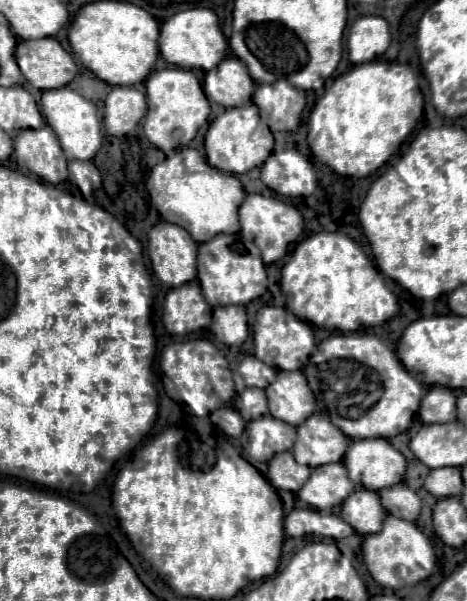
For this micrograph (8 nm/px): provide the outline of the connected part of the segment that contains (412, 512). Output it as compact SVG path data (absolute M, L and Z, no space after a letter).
M403 483L393 485L389 489L381 489L379 497L381 497L381 503L387 513L391 513L395 517L403 517L405 521L415 521L421 513L419 495Z

